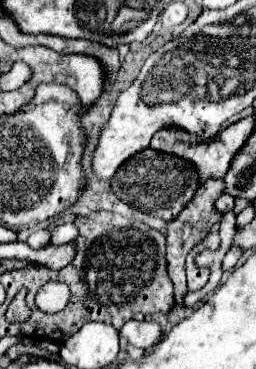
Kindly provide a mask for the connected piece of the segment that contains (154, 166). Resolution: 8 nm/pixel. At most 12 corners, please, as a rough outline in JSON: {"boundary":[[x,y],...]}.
{"boundary":[[144,149],[112,179],[112,193],[164,221],[198,191],[196,169]]}

